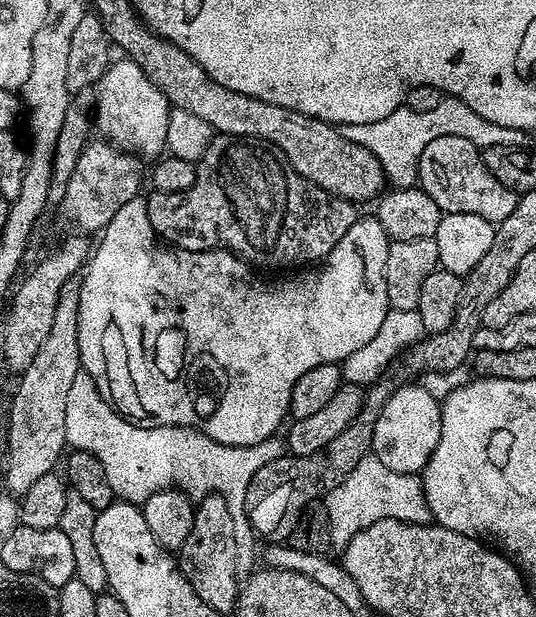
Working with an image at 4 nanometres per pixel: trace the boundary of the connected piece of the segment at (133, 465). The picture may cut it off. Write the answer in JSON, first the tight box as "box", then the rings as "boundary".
{"box":[66,373,286,540],"boundary":[[[80,373],[78,376],[74,376],[74,384],[70,384],[70,393],[66,395],[66,443],[72,450],[85,450],[93,454],[98,460],[98,464],[102,464],[102,469],[106,472],[106,480],[110,480],[110,488],[113,495],[117,499],[125,502],[134,502],[142,504],[146,499],[154,492],[159,490],[171,490],[173,488],[179,488],[184,491],[185,494],[191,496],[193,499],[199,500],[206,494],[220,494],[226,500],[226,508],[230,508],[230,516],[234,520],[234,532],[237,539],[244,540],[244,538],[253,537],[254,531],[251,526],[248,525],[248,512],[244,508],[244,501],[246,500],[246,492],[248,491],[248,485],[250,480],[254,476],[254,472],[258,472],[258,468],[262,468],[266,464],[270,464],[274,460],[285,457],[286,446],[283,441],[279,442],[279,437],[273,436],[262,440],[258,444],[253,446],[227,446],[226,444],[218,444],[214,440],[210,440],[210,436],[206,436],[201,430],[191,430],[185,426],[158,426],[155,424],[137,424],[135,421],[129,420],[125,415],[121,414],[116,407],[111,406],[104,397],[98,392],[98,388],[94,384],[94,380],[90,375],[86,373]]]}

